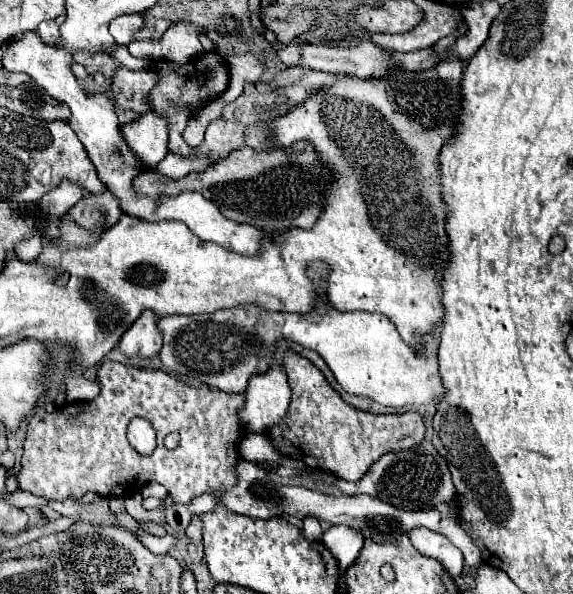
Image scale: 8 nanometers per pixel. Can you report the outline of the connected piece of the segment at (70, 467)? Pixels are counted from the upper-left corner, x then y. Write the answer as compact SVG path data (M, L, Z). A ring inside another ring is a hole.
M104 361L98 367L100 395L92 401L66 403L54 413L38 409L26 427L22 469L20 469L20 487L32 495L64 501L64 499L82 499L84 493L94 491L102 497L130 497L146 483L160 483L168 489L168 495L178 505L190 505L194 497L202 493L224 493L236 485L236 465L240 461L238 443L244 433L244 423L238 415L244 405L242 393L222 393L218 389L194 389L186 383L170 377L164 371L138 369L122 363ZM134 417L144 417L152 423L158 435L158 447L152 455L140 455L132 449L126 439L126 427ZM168 433L178 433L180 443L174 451L164 447L164 437Z

